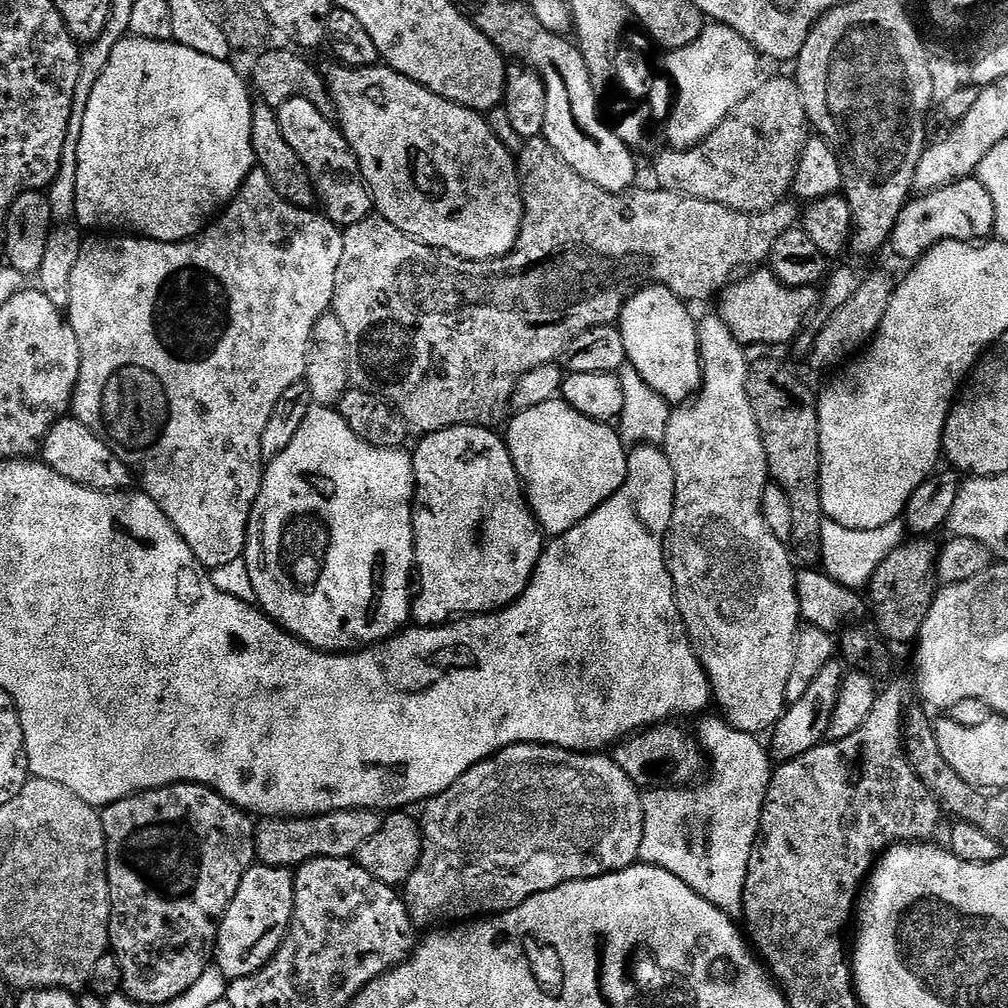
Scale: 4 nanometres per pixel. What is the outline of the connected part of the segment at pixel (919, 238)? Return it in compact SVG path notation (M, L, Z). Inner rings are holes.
M979 178L956 180L953 184L909 199L902 214L898 214L898 222L892 231L890 248L902 259L908 260L907 262L915 262L944 240L984 242L995 231L995 204L986 186L982 186Z

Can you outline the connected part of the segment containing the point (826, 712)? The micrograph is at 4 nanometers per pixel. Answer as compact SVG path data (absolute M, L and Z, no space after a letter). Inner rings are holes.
M834 658L830 662L826 662L826 666L822 666L818 678L814 678L814 682L810 682L810 690L806 690L806 694L802 694L802 698L791 701L785 707L782 718L770 732L770 737L772 736L770 752L777 761L802 758L802 754L806 754L825 743L828 731L832 726L834 712L838 706L840 692L844 689L845 677L845 661Z

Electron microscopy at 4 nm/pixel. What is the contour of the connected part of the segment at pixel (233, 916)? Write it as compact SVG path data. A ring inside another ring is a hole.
M259 862L252 865L238 886L238 894L230 902L230 906L220 919L220 928L216 931L214 964L229 981L254 974L262 970L274 958L276 951L282 946L289 928L292 926L292 915L296 909L296 878L293 869L279 868Z

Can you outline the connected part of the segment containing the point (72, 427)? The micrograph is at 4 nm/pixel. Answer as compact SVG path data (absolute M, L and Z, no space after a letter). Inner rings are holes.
M75 418L60 420L50 430L50 434L46 434L42 445L42 460L55 472L62 474L62 478L99 492L128 490L134 484L132 469L122 462L122 458L118 458L118 454L114 454L112 447L98 433Z

